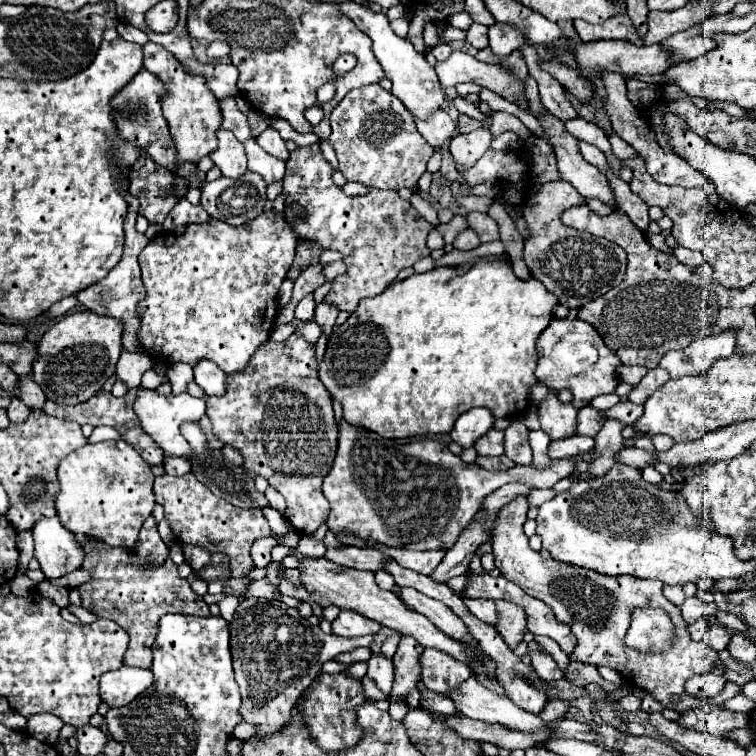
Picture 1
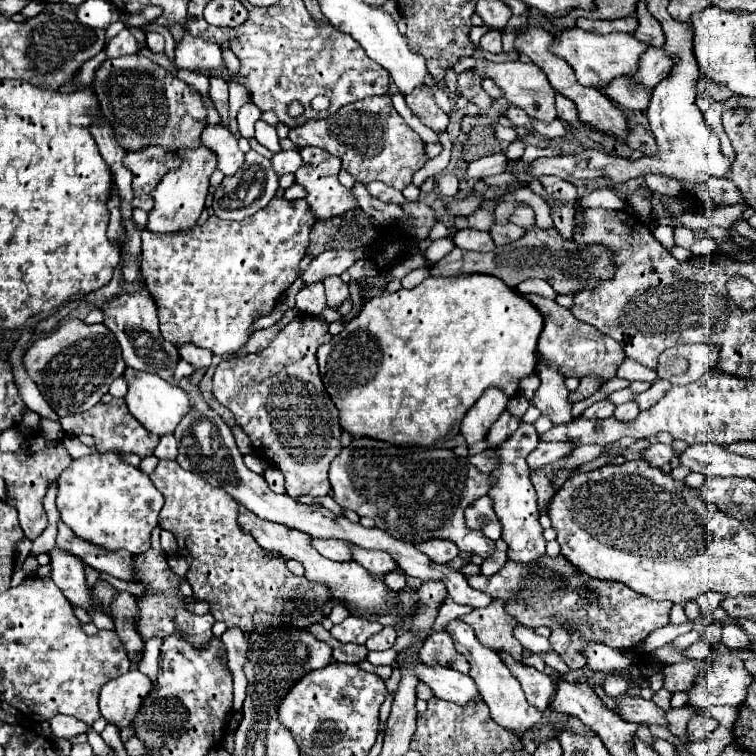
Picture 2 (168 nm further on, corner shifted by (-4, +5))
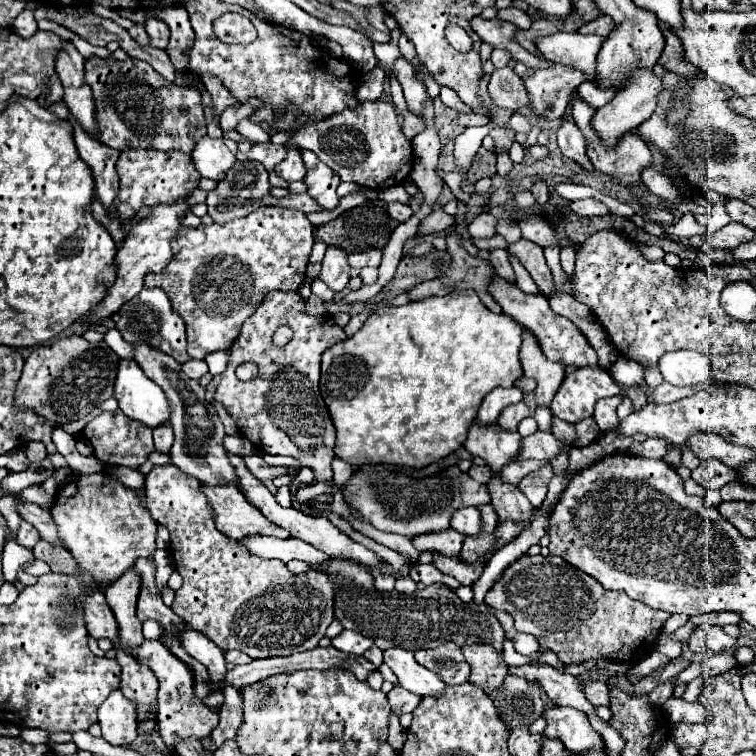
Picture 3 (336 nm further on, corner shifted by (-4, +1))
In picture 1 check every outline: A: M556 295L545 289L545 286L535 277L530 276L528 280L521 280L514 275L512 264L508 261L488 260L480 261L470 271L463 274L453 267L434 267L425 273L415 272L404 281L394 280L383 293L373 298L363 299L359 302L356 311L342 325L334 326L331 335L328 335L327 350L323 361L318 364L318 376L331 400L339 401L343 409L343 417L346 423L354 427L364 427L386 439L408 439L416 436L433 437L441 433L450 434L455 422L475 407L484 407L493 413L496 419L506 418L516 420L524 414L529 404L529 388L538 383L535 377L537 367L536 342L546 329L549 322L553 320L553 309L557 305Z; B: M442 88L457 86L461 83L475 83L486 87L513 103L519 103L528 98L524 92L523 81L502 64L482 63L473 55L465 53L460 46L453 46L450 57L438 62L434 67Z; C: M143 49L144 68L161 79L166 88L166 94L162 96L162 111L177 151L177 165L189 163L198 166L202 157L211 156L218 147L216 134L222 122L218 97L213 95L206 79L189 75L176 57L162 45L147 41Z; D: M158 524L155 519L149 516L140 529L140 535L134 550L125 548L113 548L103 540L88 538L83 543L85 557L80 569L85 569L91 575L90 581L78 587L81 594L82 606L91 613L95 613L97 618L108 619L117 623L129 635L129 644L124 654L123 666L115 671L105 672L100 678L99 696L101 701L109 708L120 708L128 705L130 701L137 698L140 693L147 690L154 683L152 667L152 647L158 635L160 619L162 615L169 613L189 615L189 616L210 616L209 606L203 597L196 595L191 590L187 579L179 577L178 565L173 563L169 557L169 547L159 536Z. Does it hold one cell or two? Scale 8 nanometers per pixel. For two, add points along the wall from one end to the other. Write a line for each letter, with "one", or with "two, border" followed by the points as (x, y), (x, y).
A: one
B: one
C: one
D: two, border (123, 664), (136, 667), (149, 669)

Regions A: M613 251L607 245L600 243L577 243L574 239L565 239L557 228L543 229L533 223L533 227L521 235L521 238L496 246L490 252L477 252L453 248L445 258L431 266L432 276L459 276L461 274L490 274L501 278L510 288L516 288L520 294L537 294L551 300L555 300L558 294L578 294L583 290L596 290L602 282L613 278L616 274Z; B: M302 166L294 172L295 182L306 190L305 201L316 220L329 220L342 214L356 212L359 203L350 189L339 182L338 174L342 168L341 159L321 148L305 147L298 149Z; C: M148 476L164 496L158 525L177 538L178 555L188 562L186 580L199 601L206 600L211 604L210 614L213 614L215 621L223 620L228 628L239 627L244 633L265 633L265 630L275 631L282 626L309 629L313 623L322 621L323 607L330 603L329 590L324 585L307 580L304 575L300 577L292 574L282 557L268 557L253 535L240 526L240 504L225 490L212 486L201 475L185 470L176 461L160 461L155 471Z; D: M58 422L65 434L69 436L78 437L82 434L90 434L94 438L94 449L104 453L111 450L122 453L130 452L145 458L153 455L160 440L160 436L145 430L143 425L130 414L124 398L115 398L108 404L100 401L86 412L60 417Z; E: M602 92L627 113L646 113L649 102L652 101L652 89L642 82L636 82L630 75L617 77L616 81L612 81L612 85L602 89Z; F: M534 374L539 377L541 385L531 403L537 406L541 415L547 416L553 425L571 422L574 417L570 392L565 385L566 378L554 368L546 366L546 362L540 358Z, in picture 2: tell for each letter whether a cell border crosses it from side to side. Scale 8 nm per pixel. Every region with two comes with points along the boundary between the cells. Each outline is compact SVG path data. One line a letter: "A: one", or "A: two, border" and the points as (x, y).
A: two, border (515, 287), (528, 277), (537, 277), (544, 279), (558, 293)
B: one
C: one
D: one
E: one
F: one

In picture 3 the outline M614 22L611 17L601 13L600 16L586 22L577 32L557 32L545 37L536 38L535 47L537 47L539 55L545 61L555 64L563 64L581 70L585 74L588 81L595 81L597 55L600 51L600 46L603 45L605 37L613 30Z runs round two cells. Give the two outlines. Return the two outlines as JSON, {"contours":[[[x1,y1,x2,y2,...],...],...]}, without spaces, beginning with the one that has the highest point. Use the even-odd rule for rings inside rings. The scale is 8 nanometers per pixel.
{"contours":[[[601,13,600,16,586,22,577,32,583,35,597,35,598,37,607,37,609,32,613,30,614,22,611,17]],[[557,32,536,38,535,47,545,61,581,70,588,81,595,81,597,55,605,37,578,32]]]}

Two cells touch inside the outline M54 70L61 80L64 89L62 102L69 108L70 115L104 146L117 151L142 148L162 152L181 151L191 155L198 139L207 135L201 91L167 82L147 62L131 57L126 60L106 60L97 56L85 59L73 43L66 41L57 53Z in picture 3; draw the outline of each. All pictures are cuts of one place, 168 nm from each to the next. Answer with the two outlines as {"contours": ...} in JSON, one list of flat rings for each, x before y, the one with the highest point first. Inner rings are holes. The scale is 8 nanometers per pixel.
{"contours":[[[66,41,57,53,54,70,61,80,64,89,62,102,69,108,70,115,79,121,86,132,98,139,93,93,85,83,85,60,73,43]],[[91,56,85,60,85,83,93,93,98,126,98,142,117,151,142,148,162,152,181,151,191,155,198,139,207,135,201,91,167,82,151,64,133,59,103,59]]]}

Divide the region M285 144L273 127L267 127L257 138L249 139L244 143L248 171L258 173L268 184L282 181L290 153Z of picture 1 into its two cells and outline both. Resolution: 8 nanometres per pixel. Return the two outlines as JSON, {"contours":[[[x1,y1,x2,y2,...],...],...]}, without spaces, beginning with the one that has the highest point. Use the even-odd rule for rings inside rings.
{"contours":[[[267,127,263,133,255,138,255,141,265,152,269,153,269,155,283,161,289,159,290,152,286,149,286,142,273,127]],[[254,138,244,143,244,149,247,156,248,171,258,173,268,184,282,181,286,172,286,161,269,155,256,143]]]}

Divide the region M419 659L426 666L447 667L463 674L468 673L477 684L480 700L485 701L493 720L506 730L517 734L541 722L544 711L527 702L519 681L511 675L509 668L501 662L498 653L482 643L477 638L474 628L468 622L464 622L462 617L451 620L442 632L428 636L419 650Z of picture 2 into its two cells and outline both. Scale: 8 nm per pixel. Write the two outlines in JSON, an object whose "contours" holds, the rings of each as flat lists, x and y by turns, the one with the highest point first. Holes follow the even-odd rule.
{"contours":[[[462,617,455,618,443,628,443,631,453,639,457,653,463,654,467,662,469,662,470,672,468,674,477,684,480,700,485,701,493,720,497,724,517,734,541,722,544,711,527,702,519,681,511,675,509,668,501,662,498,653,477,638,476,631,468,622,464,622]],[[444,631,428,636,419,650,419,659,426,666,447,667,463,674,470,672,470,665,463,654,457,653,453,639]]]}

